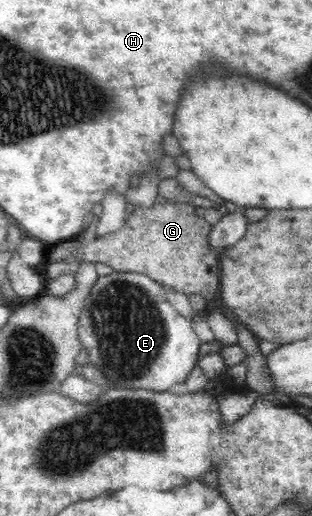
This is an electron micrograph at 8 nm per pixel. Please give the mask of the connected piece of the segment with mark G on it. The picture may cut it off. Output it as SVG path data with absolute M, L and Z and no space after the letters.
M162 197L156 199L156 205L152 209L140 209L136 207L132 213L128 213L126 227L123 224L117 232L110 232L108 235L97 236L94 242L87 244L84 249L76 251L74 243L66 241L59 245L48 247L45 255L46 262L52 263L60 260L80 260L82 262L106 263L113 271L126 273L142 273L150 279L165 285L170 289L175 289L184 295L200 295L206 300L212 299L219 293L219 256L216 250L212 250L210 241L212 225L204 217L196 217L194 209L190 205L180 205L174 207Z

